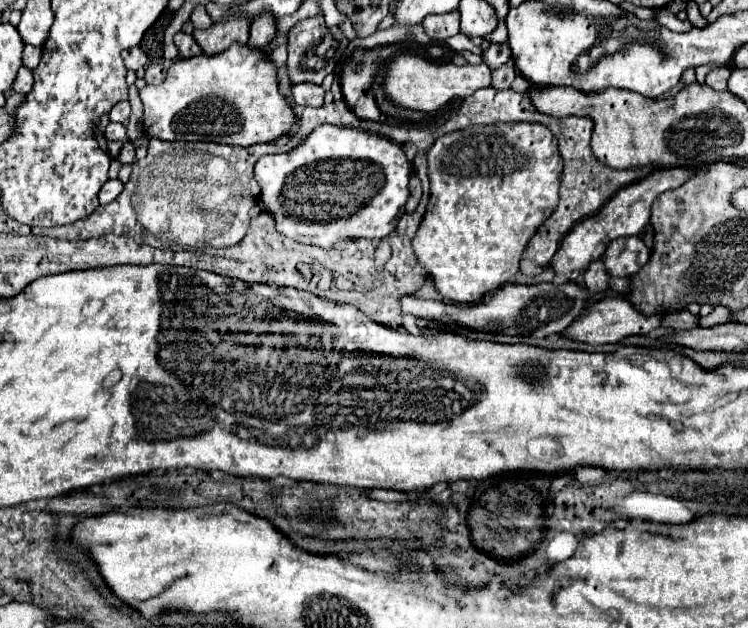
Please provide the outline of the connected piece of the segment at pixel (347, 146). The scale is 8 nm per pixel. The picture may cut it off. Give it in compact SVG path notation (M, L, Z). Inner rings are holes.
M320 125L294 151L260 157L254 175L262 187L260 207L268 213L272 211L276 229L294 241L328 249L342 239L382 239L394 231L398 219L404 215L412 163L406 159L402 145L392 139L370 135L360 129Z

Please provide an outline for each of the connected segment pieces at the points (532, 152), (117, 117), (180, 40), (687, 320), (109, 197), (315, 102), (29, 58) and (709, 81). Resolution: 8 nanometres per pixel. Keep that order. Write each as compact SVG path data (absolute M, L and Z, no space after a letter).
M522 121L466 127L462 131L442 135L430 147L428 173L430 203L426 207L420 231L412 241L418 263L432 275L438 293L446 301L478 303L486 293L492 293L496 287L514 279L528 241L558 205L562 177L562 155L558 151L558 139L548 127L540 123Z
M120 101L120 103L116 103L116 105L110 109L108 119L114 121L114 123L124 123L124 121L128 119L128 115L130 115L130 103L128 103L128 101Z
M178 31L178 33L174 35L174 43L176 43L176 47L180 49L180 55L182 55L182 57L196 57L196 55L202 53L200 45L196 43L196 39L194 39L192 35L188 35L188 33Z
M676 311L676 313L664 315L662 327L672 327L678 331L678 329L694 329L694 327L698 327L698 323L690 311Z
M116 179L116 181L106 181L104 183L104 187L100 189L100 193L98 193L98 201L100 201L100 205L108 205L108 203L112 203L118 195L120 195L120 191L122 191L122 183Z
M298 83L292 87L294 103L300 107L322 107L324 105L324 89L314 83Z
M26 45L26 47L24 47L24 53L22 53L22 63L24 63L24 67L28 67L28 69L36 69L38 63L40 63L40 57L42 57L42 51L40 51L38 47Z
M714 67L706 75L706 85L712 87L712 89L716 89L716 91L722 91L722 89L726 89L728 75L730 75L730 69L726 69L726 67Z

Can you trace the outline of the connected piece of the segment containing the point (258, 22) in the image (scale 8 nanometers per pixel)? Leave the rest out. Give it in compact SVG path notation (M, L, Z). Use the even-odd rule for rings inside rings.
M260 15L252 21L252 27L250 27L250 41L248 45L250 47L268 47L276 37L276 17L272 15Z

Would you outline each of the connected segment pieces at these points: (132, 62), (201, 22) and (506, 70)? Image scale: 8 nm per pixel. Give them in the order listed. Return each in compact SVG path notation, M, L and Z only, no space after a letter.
M132 47L132 49L124 51L124 53L122 53L122 59L124 59L126 67L132 69L132 71L138 71L138 69L146 67L146 63L148 63L148 59L146 59L144 53L140 51L140 47Z
M198 7L198 9L194 9L194 13L192 13L192 23L194 23L196 29L206 29L206 27L212 25L212 19L208 17L208 13L206 13L204 7Z
M506 63L500 69L492 71L492 87L494 89L510 89L510 83L514 81L514 77L516 77L516 71L514 71L512 63Z

